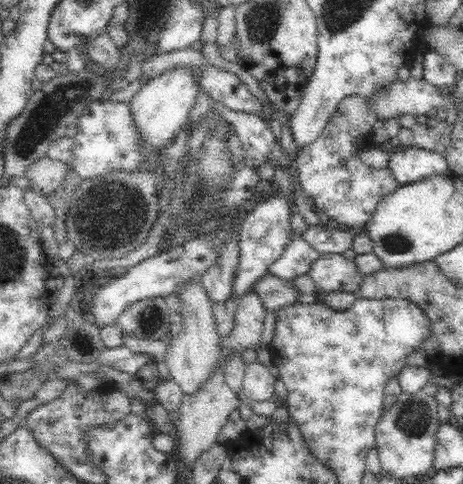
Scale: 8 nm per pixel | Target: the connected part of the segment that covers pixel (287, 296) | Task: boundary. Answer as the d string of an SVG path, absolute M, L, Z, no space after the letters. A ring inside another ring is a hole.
M266 274L262 276L252 287L256 286L260 298L264 301L267 310L278 310L284 306L295 303L300 298L300 289L294 283L294 279L288 280Z

